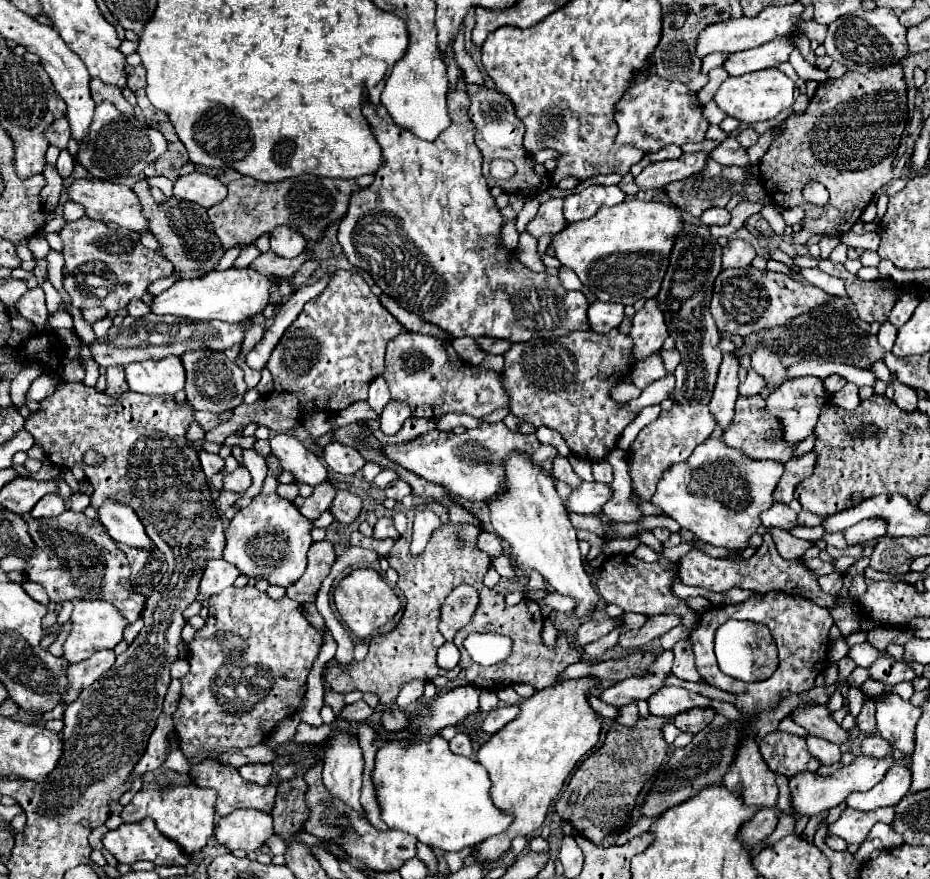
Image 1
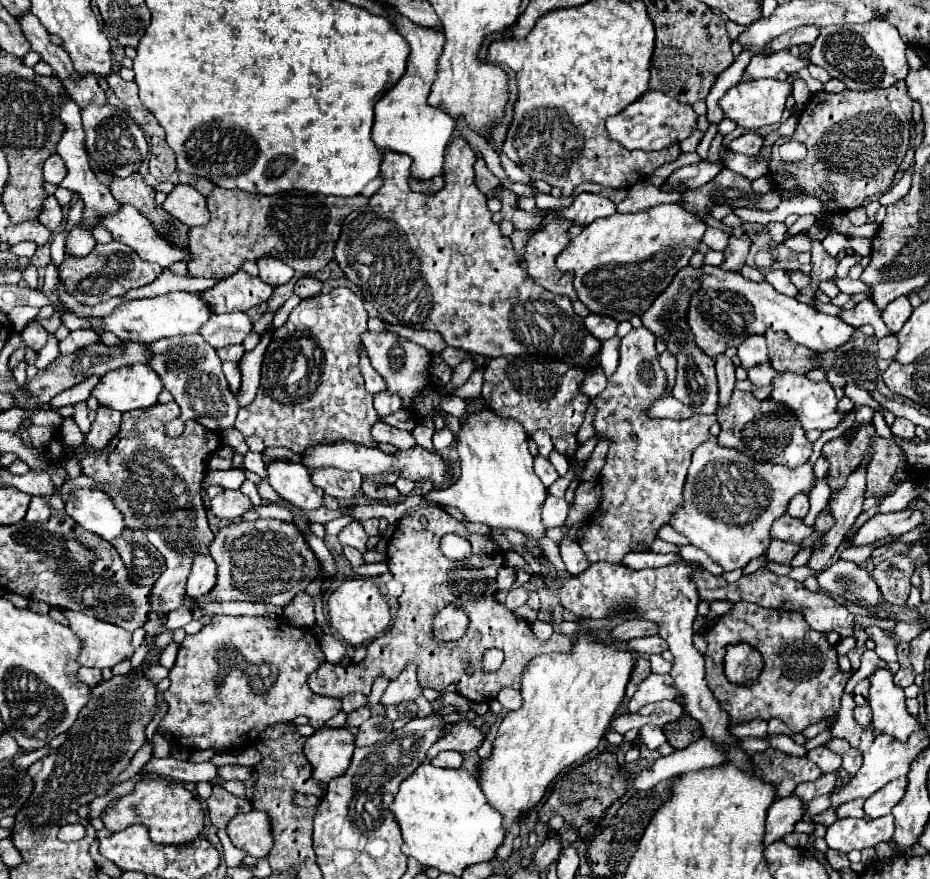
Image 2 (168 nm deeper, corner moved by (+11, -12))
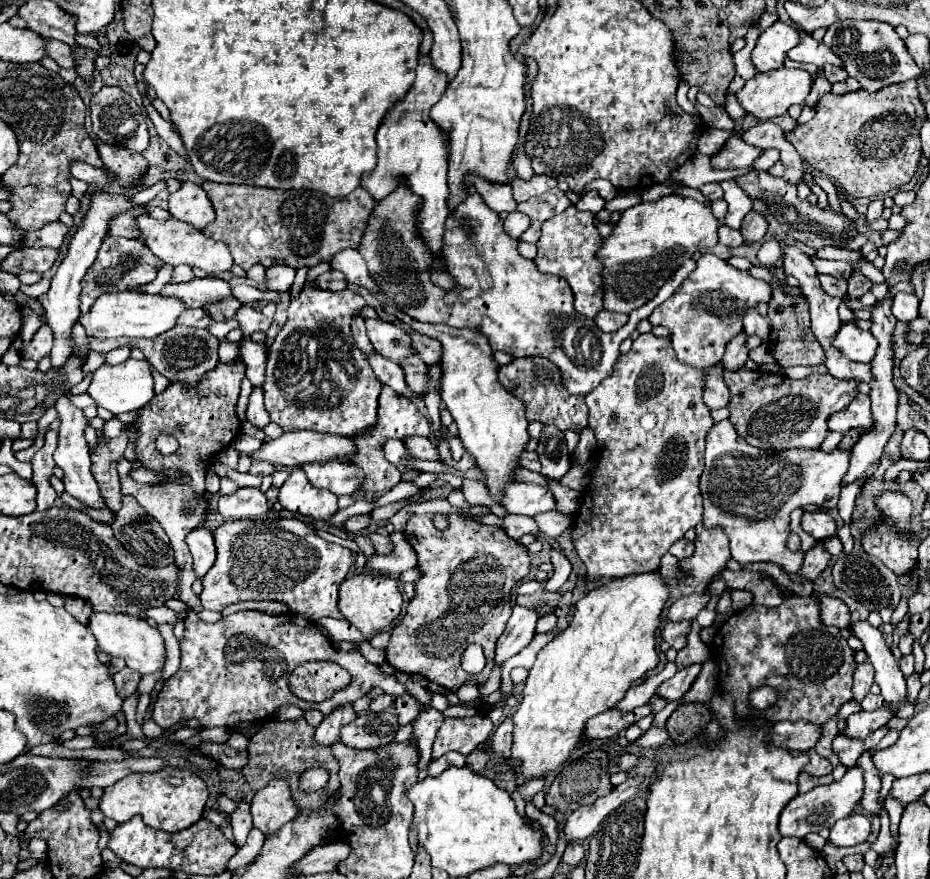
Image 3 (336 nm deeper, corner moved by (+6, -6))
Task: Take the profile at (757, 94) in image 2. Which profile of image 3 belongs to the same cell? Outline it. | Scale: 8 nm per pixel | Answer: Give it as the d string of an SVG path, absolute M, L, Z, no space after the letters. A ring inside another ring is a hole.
M779 68L779 70L773 70L773 72L765 72L765 74L755 74L737 92L737 98L741 100L747 114L751 114L759 120L769 120L769 118L785 114L789 110L789 106L793 106L793 104L803 104L803 100L807 98L807 94L811 90L811 84L813 84L813 78L811 78L809 72Z

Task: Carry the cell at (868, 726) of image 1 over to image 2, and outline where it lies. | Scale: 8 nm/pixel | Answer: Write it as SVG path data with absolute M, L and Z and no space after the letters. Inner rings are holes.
M858 706L858 708L854 710L854 718L856 718L856 722L858 722L860 726L864 726L864 728L870 728L870 724L872 724L872 712L870 712L868 706Z

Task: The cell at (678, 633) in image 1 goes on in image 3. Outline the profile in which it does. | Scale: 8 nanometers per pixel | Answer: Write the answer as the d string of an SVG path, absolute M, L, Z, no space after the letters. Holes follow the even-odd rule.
M667 662L667 666L665 666L659 674L651 676L649 684L643 684L643 686L637 686L637 688L629 688L629 690L627 690L627 694L625 694L625 698L617 704L617 710L631 712L631 710L635 710L637 706L647 704L647 702L651 700L651 696L655 696L657 688L659 688L665 680L669 680L675 672L677 672L675 664L673 664L673 662Z

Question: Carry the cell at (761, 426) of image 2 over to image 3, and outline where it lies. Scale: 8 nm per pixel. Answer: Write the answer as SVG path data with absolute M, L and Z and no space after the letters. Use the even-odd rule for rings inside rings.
M745 366L737 372L723 372L723 380L731 390L731 424L737 434L745 438L751 446L787 450L787 448L819 448L825 440L829 428L827 420L831 414L847 408L857 396L857 380L837 380L829 374L809 374L801 380L791 380L761 370L747 370ZM777 382L777 384L769 384Z

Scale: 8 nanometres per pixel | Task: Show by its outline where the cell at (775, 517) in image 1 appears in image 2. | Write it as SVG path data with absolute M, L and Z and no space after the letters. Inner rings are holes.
M784 514L784 516L776 518L776 522L772 524L772 538L784 540L784 542L800 544L802 540L812 536L812 532L814 530L810 526L804 526L800 518L792 518L790 514Z

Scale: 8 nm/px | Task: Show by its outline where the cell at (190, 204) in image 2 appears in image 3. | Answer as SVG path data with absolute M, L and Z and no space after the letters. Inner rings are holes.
M183 182L181 188L169 196L169 212L173 218L189 222L199 230L215 220L215 210L205 190L191 182Z

